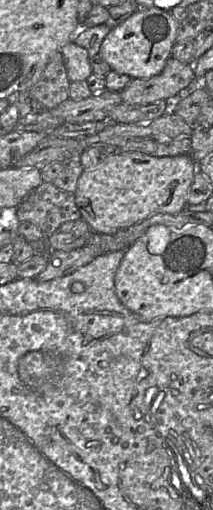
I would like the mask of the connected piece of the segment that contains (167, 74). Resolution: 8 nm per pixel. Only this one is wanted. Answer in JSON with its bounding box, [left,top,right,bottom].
[120,57,195,105]

